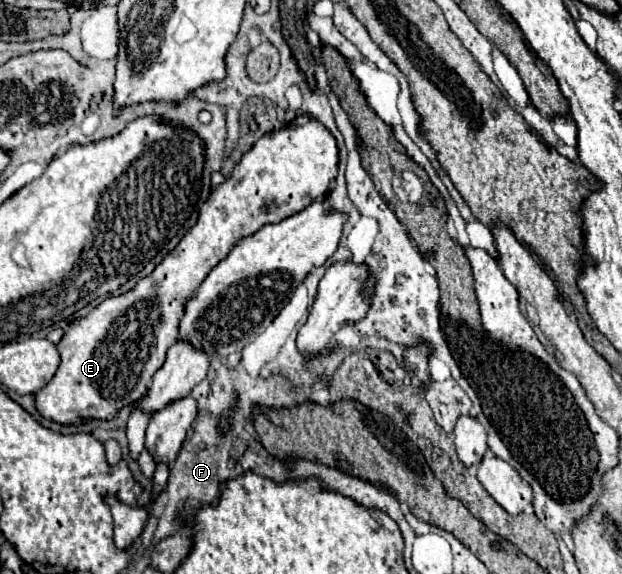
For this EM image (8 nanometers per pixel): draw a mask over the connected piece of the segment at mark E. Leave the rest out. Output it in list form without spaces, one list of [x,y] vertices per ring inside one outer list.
[[[310,120],[302,126],[286,126],[274,130],[272,134],[264,134],[252,150],[248,150],[232,176],[220,184],[210,198],[200,208],[200,218],[194,228],[186,232],[176,250],[166,254],[166,258],[156,266],[156,270],[140,280],[130,292],[120,296],[110,296],[100,302],[88,316],[74,320],[62,340],[58,342],[60,350],[60,368],[54,378],[36,392],[36,408],[44,418],[50,418],[60,424],[78,422],[80,418],[112,418],[120,408],[130,402],[140,400],[148,386],[152,384],[152,376],[166,360],[168,348],[178,340],[178,324],[184,314],[184,302],[196,294],[208,272],[228,256],[228,252],[238,244],[238,240],[258,232],[266,224],[276,224],[288,216],[302,212],[310,206],[318,196],[326,194],[330,182],[338,174],[338,144],[334,136],[326,130],[318,120]]]

